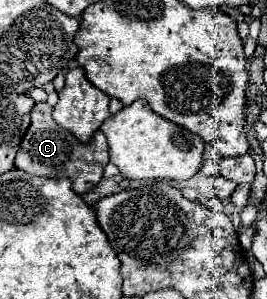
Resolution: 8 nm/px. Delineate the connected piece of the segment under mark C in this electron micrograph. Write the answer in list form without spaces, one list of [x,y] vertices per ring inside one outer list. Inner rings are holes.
[[[36,103],[30,117],[30,127],[22,137],[18,155],[16,155],[16,169],[26,171],[28,175],[42,175],[50,179],[68,177],[74,181],[74,189],[78,195],[92,191],[92,187],[102,179],[104,167],[108,163],[108,143],[102,131],[96,131],[88,143],[80,143],[72,133],[58,127],[50,115],[50,105]]]

